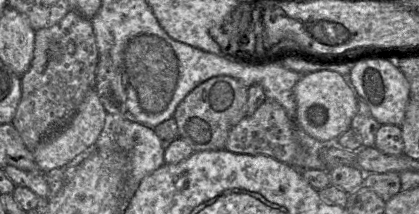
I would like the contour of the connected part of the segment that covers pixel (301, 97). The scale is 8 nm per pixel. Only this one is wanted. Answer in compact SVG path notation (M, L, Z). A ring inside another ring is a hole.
M320 70L303 74L294 86L297 105L295 124L311 137L322 143L336 143L337 138L351 128L351 122L358 109L358 97L348 79L335 71Z

